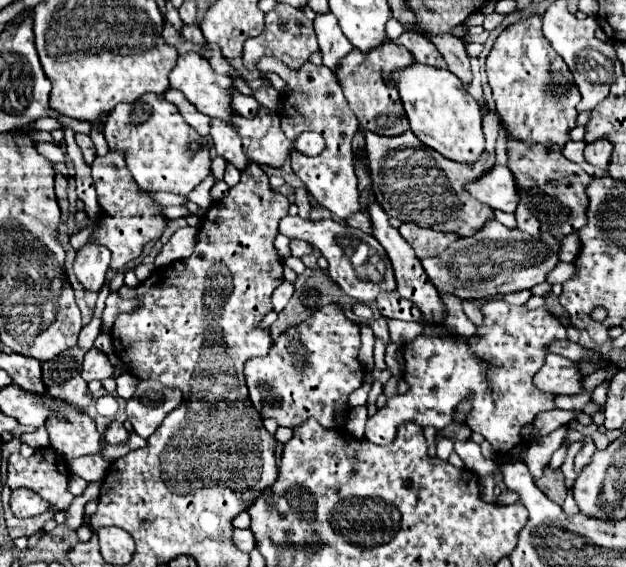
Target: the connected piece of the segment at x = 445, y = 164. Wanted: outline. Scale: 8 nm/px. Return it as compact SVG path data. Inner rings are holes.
M488 107L482 123L486 135L486 149L474 163L458 163L442 157L434 149L422 145L412 131L406 131L396 137L384 137L366 131L364 139L374 181L372 189L388 217L396 217L404 223L410 221L436 231L454 231L460 237L470 237L478 231L480 225L484 225L488 217L494 215L492 209L488 209L488 205L480 205L480 201L468 197L468 193L464 191L464 181L480 177L480 173L486 173L494 165L494 143L500 131L498 115Z

